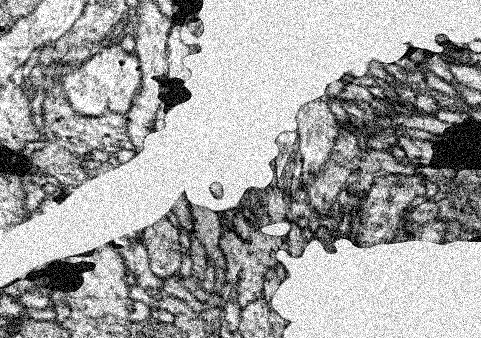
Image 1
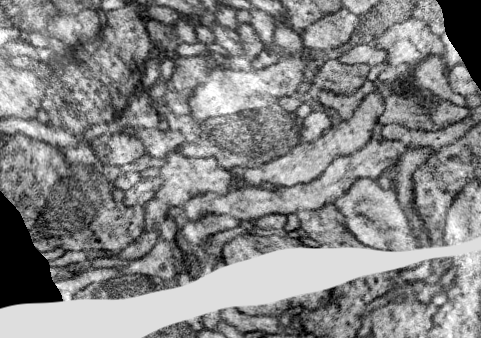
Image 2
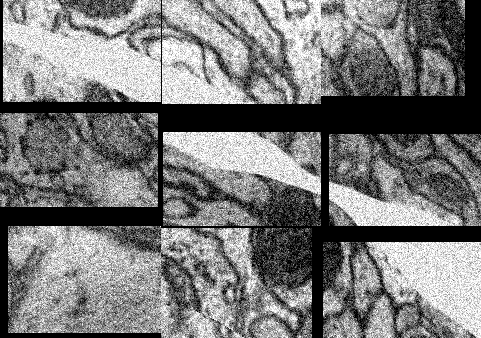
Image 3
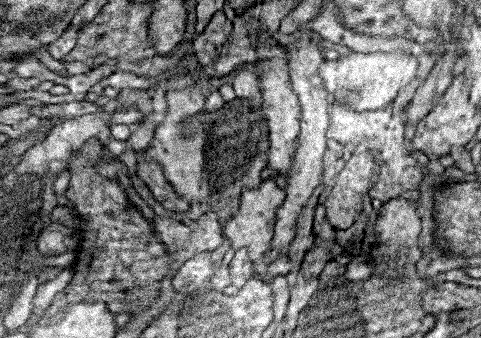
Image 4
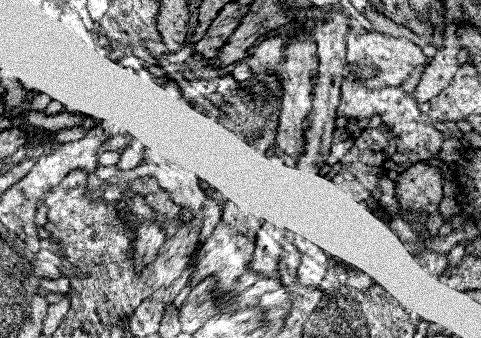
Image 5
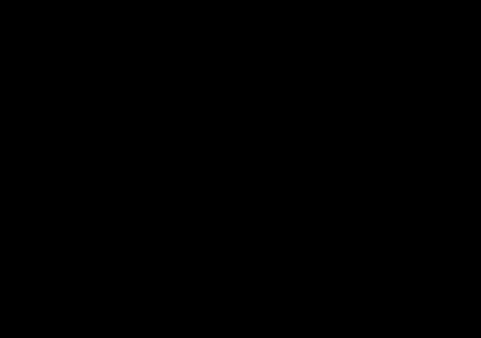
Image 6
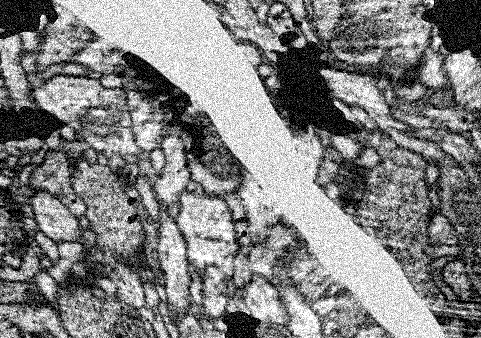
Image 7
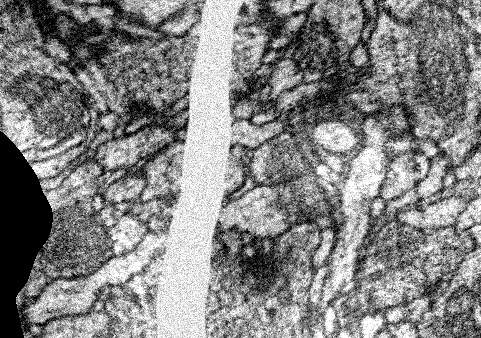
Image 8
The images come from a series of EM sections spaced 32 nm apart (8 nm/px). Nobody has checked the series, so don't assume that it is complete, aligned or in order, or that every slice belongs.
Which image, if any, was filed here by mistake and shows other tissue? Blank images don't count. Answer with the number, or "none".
3

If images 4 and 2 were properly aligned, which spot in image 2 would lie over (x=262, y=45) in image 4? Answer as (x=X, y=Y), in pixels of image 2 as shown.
(x=362, y=118)

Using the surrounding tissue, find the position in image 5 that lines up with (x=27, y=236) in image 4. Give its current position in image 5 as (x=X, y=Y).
(x=23, y=264)

